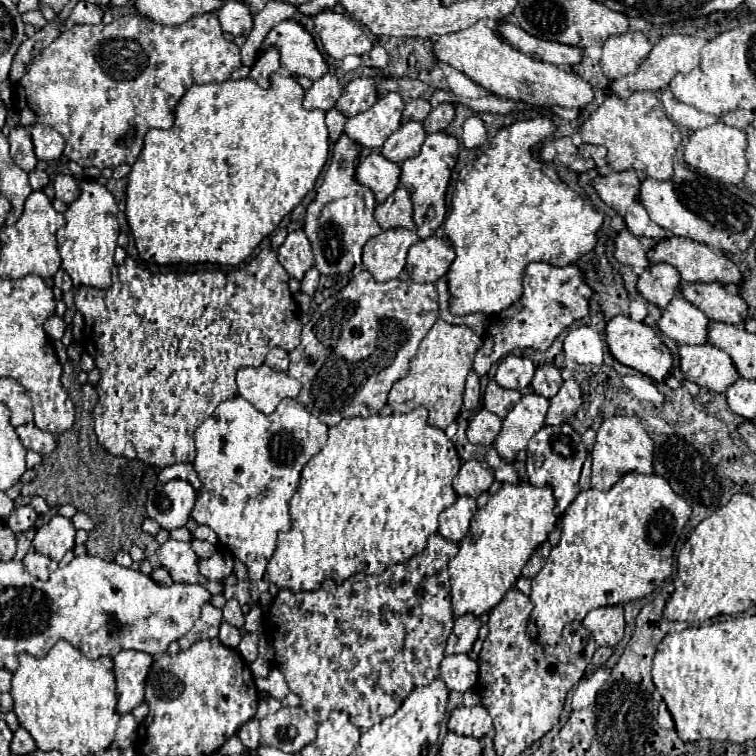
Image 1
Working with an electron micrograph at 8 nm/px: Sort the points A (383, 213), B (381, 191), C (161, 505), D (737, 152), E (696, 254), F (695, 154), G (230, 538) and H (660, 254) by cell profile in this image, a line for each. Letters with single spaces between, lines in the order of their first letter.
A
B
C
D F
E H
G

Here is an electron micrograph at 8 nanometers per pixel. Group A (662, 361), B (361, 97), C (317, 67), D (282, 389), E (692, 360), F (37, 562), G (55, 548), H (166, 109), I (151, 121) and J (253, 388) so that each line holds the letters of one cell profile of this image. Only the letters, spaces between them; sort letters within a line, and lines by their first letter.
A
B
C
D J
E
F
G
H I

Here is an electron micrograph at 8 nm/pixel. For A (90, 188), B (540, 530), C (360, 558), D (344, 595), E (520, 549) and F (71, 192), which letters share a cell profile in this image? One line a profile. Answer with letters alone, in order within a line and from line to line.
A
B E
C
D
F

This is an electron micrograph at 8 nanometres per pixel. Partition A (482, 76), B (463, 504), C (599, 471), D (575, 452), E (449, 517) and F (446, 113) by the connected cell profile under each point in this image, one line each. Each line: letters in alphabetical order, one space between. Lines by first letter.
A
B E
C
D
F

